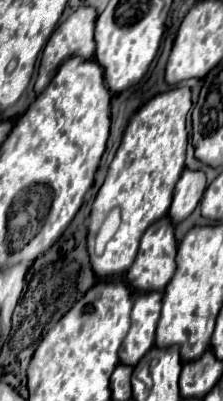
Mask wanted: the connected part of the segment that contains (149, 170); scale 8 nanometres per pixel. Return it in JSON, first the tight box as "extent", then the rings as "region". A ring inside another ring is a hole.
{"extent":[89,87,191,277],"region":[[[177,87],[163,95],[153,97],[147,105],[143,105],[129,121],[123,141],[115,153],[113,163],[109,165],[107,179],[103,187],[97,193],[97,199],[93,203],[91,211],[91,223],[89,223],[89,255],[91,255],[91,267],[97,277],[113,277],[125,273],[131,263],[135,261],[139,241],[145,233],[145,229],[159,221],[159,217],[165,217],[173,199],[175,183],[179,181],[183,169],[185,169],[185,149],[187,149],[187,113],[191,109],[191,91],[189,87]],[[119,207],[121,209],[121,227],[115,233],[115,237],[107,243],[107,249],[101,257],[91,253],[95,235],[101,227],[103,215],[107,209]]]}

